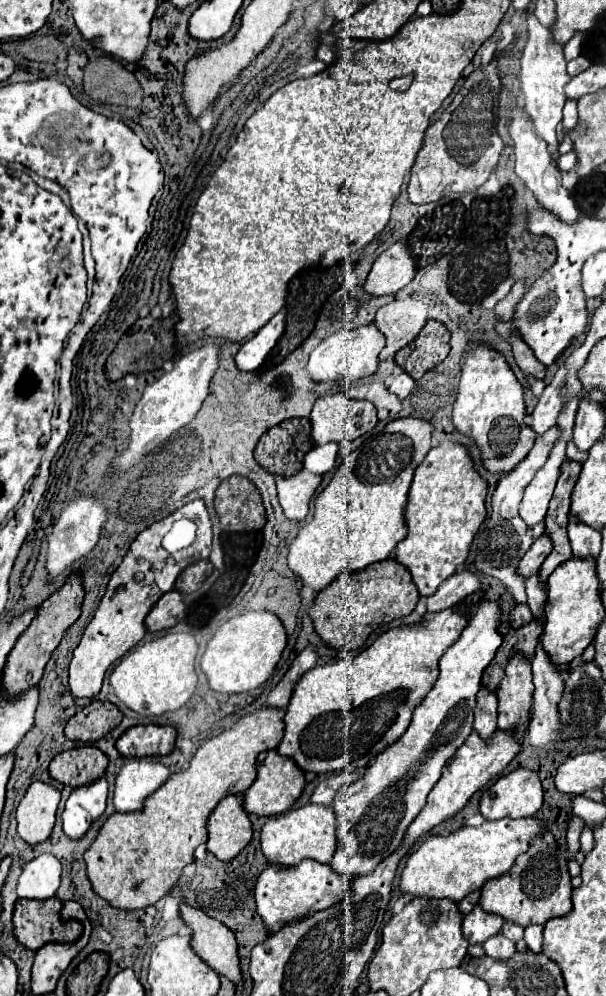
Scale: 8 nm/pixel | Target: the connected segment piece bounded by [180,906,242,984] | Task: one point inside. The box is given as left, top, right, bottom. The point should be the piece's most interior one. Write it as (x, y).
(216, 945)

